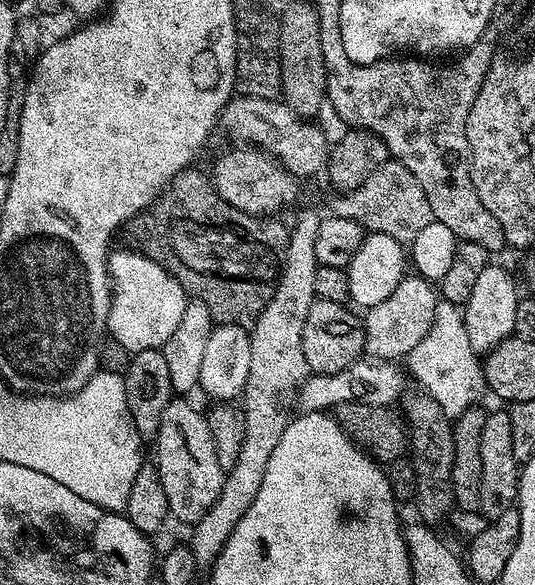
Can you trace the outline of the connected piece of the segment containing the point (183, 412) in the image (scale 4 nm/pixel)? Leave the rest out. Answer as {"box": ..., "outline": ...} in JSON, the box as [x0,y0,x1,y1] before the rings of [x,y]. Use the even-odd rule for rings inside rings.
{"box":[155,399,227,523],"outline":[[[189,399],[169,401],[163,419],[159,419],[155,444],[157,474],[163,483],[163,492],[167,494],[170,514],[181,521],[196,523],[209,510],[211,503],[219,499],[227,472],[219,463],[208,416],[200,413]]]}

